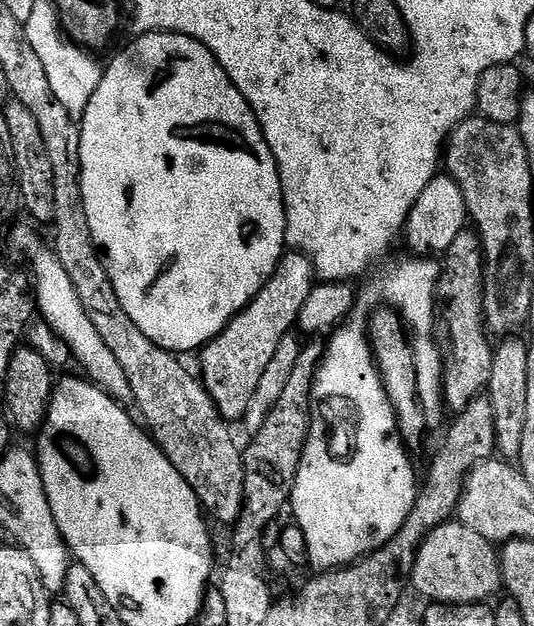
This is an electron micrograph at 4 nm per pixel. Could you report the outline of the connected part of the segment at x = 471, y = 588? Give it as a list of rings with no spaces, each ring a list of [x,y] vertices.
[[[454,519],[446,525],[435,527],[435,531],[431,531],[419,547],[411,585],[433,603],[485,603],[497,588],[502,588],[501,558],[494,542],[483,539],[483,535]]]

